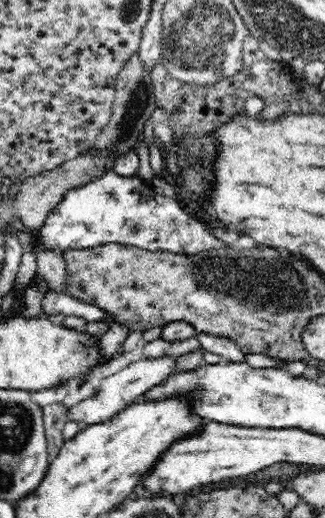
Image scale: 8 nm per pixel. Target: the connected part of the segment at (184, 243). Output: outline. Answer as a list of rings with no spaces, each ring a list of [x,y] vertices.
[[[112,171],[94,183],[67,192],[62,202],[48,213],[46,221],[38,228],[37,241],[41,247],[57,252],[120,244],[191,255],[226,246],[207,228],[200,219],[184,211],[181,198],[159,195],[152,187],[146,187],[146,183],[137,175],[124,177]]]

